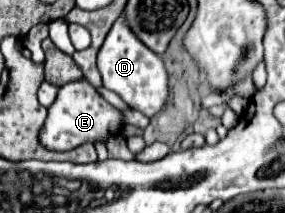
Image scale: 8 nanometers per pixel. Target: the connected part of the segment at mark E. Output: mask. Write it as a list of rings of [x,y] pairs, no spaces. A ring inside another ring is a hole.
[[[85,79],[75,81],[71,85],[59,87],[59,95],[55,103],[49,107],[47,119],[39,131],[39,143],[49,151],[71,151],[81,143],[97,143],[119,135],[123,131],[123,113],[109,105],[95,87],[91,87]]]

